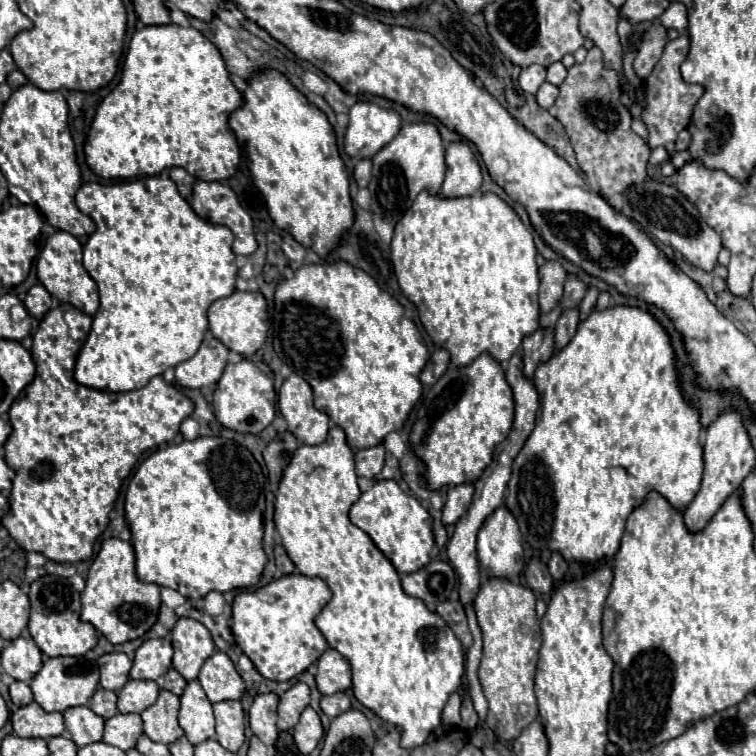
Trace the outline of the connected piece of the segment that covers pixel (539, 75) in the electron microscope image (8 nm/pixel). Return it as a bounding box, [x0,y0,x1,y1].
[519,65,545,95]

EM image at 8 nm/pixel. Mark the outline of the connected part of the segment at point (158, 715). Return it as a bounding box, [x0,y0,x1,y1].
[141,689,183,743]

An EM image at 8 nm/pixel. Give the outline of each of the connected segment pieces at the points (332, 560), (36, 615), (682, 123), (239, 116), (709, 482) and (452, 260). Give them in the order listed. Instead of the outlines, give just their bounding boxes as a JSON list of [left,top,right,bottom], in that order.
[[275,427,465,749],[27,575,97,657],[641,35,703,155],[229,71,353,257],[683,411,755,533],[391,191,539,367]]

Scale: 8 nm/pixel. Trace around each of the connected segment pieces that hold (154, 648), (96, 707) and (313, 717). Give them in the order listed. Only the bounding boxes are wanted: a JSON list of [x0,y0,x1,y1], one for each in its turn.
[[131,639,173,681],[89,687,117,719],[293,707,323,755]]

